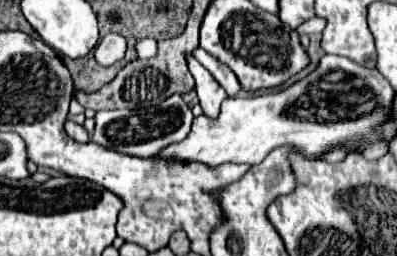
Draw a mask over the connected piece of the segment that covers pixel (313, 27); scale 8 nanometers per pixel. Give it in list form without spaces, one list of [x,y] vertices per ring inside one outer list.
[[[315,16],[315,18],[307,20],[307,22],[303,22],[303,24],[297,28],[297,32],[299,32],[299,34],[321,34],[323,28],[325,28],[325,20],[319,18],[319,16]]]

